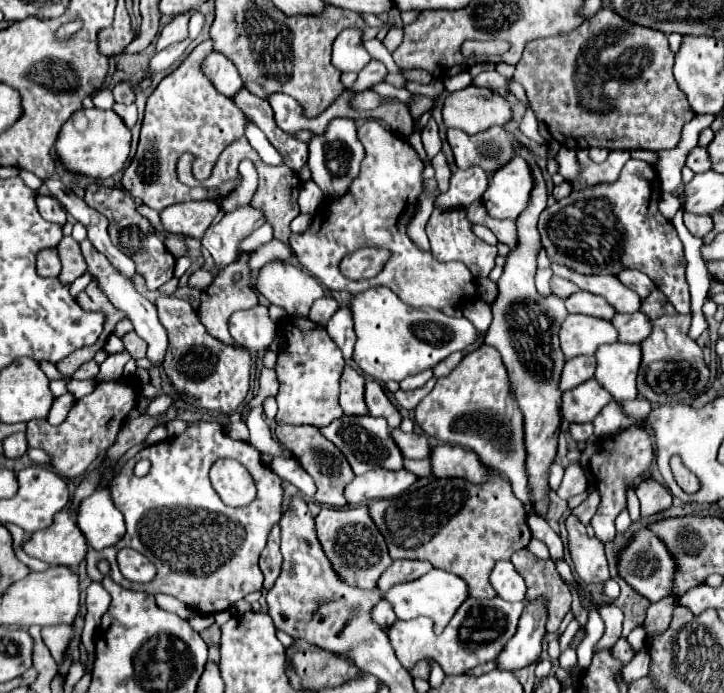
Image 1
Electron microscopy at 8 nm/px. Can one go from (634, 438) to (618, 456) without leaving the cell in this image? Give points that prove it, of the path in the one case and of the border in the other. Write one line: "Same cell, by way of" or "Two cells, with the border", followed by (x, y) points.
Same cell, by way of (629, 449)

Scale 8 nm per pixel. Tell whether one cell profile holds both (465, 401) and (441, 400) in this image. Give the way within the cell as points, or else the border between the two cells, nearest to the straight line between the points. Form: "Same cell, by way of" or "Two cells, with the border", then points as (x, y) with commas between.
Same cell, by way of (453, 401)

